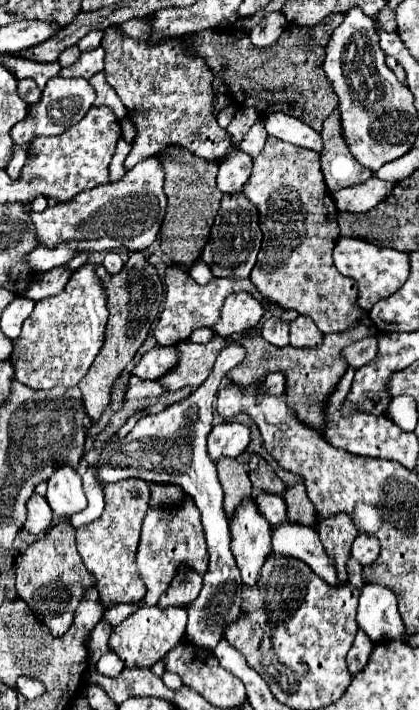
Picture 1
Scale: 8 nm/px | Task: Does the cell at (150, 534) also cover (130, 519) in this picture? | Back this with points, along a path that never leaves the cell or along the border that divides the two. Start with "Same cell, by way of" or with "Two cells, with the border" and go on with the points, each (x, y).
Two cells, with the border (142, 604), (147, 588), (136, 566), (136, 554), (140, 543), (142, 524), (150, 508)

